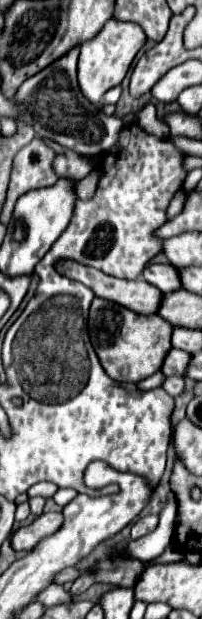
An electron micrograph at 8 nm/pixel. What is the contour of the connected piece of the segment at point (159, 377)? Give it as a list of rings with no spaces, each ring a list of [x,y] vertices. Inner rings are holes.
[[[157,371],[155,375],[151,375],[151,377],[143,379],[143,381],[139,381],[139,383],[137,383],[137,389],[141,389],[141,391],[147,391],[147,389],[161,387],[161,383],[163,383],[163,373],[161,373],[161,371]]]

